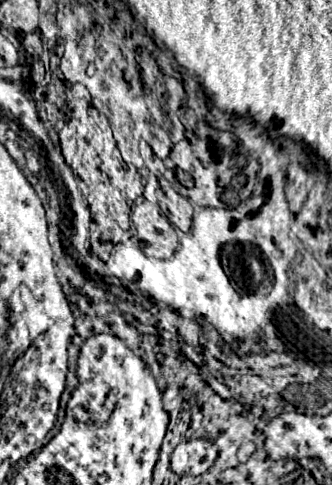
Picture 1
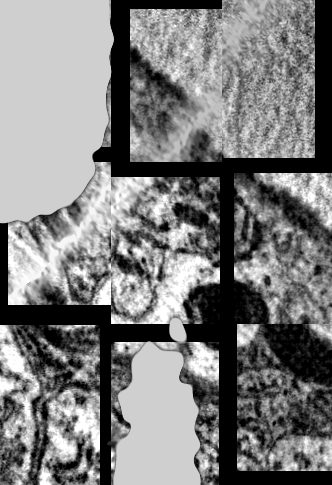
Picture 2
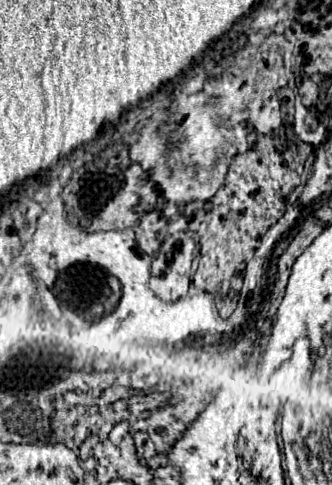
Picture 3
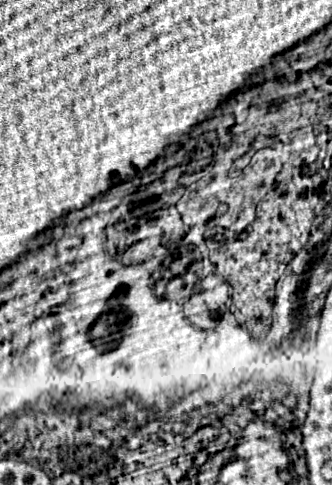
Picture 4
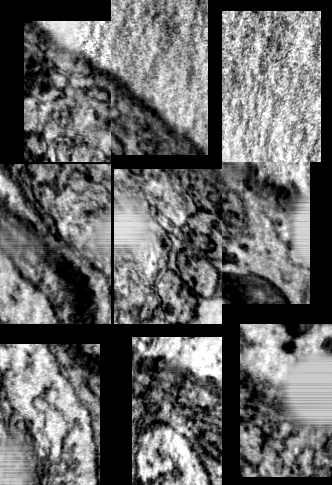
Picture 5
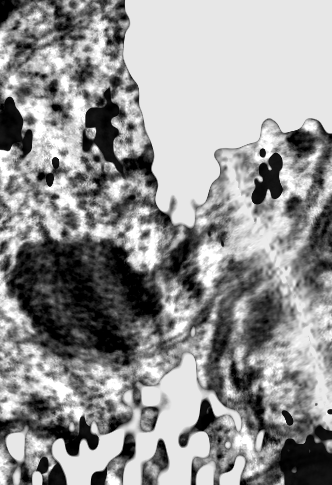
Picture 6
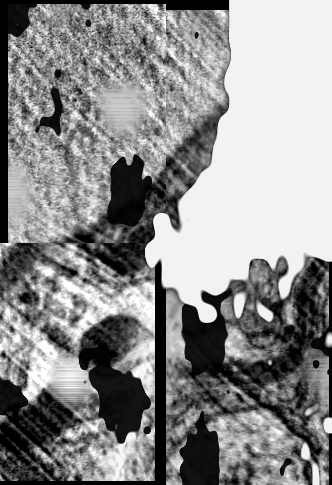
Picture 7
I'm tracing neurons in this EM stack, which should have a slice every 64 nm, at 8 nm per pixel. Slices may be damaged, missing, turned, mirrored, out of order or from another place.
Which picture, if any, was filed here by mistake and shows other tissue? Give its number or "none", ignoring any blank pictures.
6

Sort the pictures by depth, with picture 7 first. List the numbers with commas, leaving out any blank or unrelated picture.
7, 3, 2, 1, 5, 4

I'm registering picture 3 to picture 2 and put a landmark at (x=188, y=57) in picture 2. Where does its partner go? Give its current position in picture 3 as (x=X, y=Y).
(x=142, y=60)

